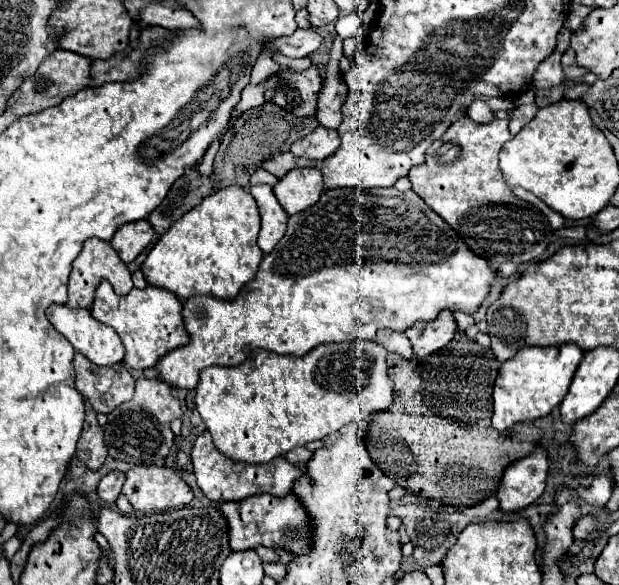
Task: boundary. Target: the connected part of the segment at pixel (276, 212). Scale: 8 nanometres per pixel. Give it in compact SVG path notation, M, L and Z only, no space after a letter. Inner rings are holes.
M252 185L248 191L256 199L258 209L260 209L260 217L262 217L262 229L258 235L258 245L264 253L270 253L274 249L274 245L286 233L288 213L278 203L270 185Z

